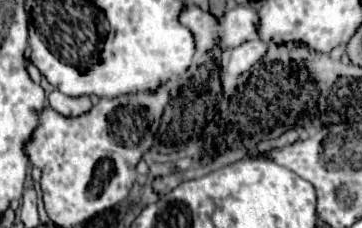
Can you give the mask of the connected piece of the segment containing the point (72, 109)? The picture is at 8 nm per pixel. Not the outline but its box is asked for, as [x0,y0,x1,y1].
[49,90,91,118]

